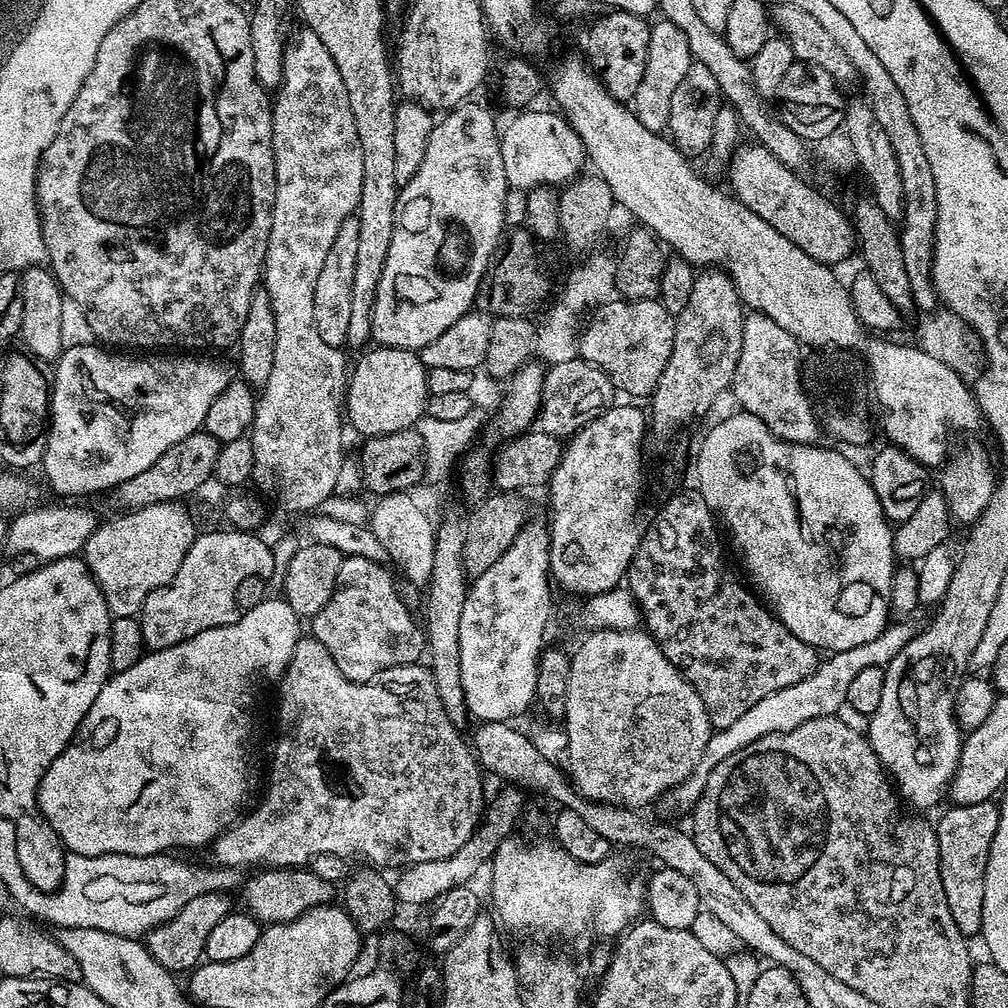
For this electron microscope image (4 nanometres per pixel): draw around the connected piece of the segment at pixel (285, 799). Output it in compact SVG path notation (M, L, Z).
M301 638L283 679L283 735L278 738L276 766L266 772L268 793L264 797L261 795L251 811L241 815L231 828L225 830L217 840L212 841L210 851L216 859L213 861L222 868L245 870L244 868L250 867L251 864L260 864L256 866L268 868L299 868L307 865L309 863L307 860L312 860L315 856L365 856L368 859L365 861L377 869L400 870L418 862L450 858L460 846L465 845L466 840L481 824L482 813L486 807L484 780L480 777L482 767L469 741L467 739L464 741L460 737L461 729L454 722L450 722L442 706L442 698L438 698L438 686L432 677L431 667L424 665L423 668L422 665L423 663L420 662L403 664L386 670L383 676L368 680L365 684L354 682L346 678L342 670L338 670L334 658L330 658L322 642L314 638Z

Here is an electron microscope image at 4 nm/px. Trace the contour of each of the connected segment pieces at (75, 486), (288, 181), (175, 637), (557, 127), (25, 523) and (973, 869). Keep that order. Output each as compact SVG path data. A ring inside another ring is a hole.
M94 343L65 348L55 361L56 380L54 376L50 384L52 425L46 428L42 469L49 486L60 495L57 497L80 498L76 496L112 490L134 478L134 474L142 474L174 442L182 442L182 438L203 429L214 398L234 379L234 372L222 361L211 360L208 354L144 354L141 360L136 356L139 355L121 354Z
M304 30L296 41L289 43L284 50L284 76L274 96L272 110L272 141L274 142L274 162L276 163L276 197L272 207L272 233L268 243L268 256L264 260L262 284L266 289L276 318L276 342L274 344L274 367L270 369L270 378L264 383L258 396L256 416L252 420L250 439L254 446L254 470L252 480L255 487L271 503L281 504L288 512L312 512L319 504L333 498L341 473L342 464L346 459L344 453L344 428L346 429L346 393L350 379L350 360L343 355L341 349L322 342L322 334L318 334L318 326L314 320L314 286L318 286L318 274L322 274L322 265L326 263L326 254L330 254L330 246L334 246L334 238L338 238L338 230L342 222L346 222L359 209L362 198L362 182L364 167L362 166L362 146L358 138L358 126L354 126L354 110L350 110L350 94L346 94L346 82L342 82L342 74L338 74L338 66L322 46L322 38L318 34Z
M225 529L199 533L172 582L165 587L159 587L147 596L138 619L142 626L144 645L149 651L166 649L177 645L178 642L189 640L204 630L234 623L240 615L235 598L240 586L250 578L268 578L275 572L278 563L275 549L270 544L268 546L260 538L261 535L253 531Z
M534 109L517 113L517 117L501 129L500 149L508 185L525 190L540 184L567 185L581 175L584 164L586 166L581 139L561 113Z
M56 502L49 508L29 506L11 517L7 534L2 538L9 557L34 554L41 560L61 560L64 556L75 556L83 549L84 543L94 534L98 519L88 508L79 508L76 502Z
M992 800L984 802L974 802L973 804L957 804L948 806L948 809L940 816L940 821L935 821L934 827L936 837L938 838L938 854L940 855L940 873L942 874L942 890L946 890L946 906L950 906L950 915L954 917L954 923L958 926L958 930L965 938L979 937L981 935L980 927L982 926L982 898L984 897L984 883L986 882L986 862L990 854L990 842L994 842L994 834L998 830L998 818L1000 817L1000 809Z

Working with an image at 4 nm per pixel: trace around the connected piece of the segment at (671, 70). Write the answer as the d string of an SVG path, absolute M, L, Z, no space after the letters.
M660 18L657 21L657 24L653 23L650 27L650 50L646 50L642 82L638 82L638 90L630 104L638 122L642 122L646 130L660 134L667 129L670 122L670 102L674 99L674 90L678 90L682 78L686 78L686 70L690 70L694 59L682 30L669 20Z

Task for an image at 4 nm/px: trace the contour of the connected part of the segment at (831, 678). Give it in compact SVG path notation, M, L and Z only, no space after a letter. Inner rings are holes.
M889 623L878 637L864 642L860 646L854 646L851 650L831 653L827 657L828 660L823 659L817 665L817 669L802 682L796 682L794 686L784 687L780 691L775 691L774 694L767 695L757 705L750 706L749 710L746 710L746 713L742 714L737 721L732 722L730 726L713 731L694 770L684 780L683 785L677 787L665 801L657 803L657 817L662 820L667 819L670 810L674 808L685 809L685 811L695 808L698 798L702 796L702 791L706 788L707 779L713 773L714 766L718 766L723 759L730 757L743 746L748 746L750 742L756 742L758 738L769 736L772 733L789 732L800 726L802 722L813 720L816 717L835 715L837 708L847 701L850 685L854 682L855 675L861 670L866 670L867 666L887 667L888 663L898 654L898 650L902 650L902 646L906 646L906 642L910 642L916 637L917 631L917 625Z

